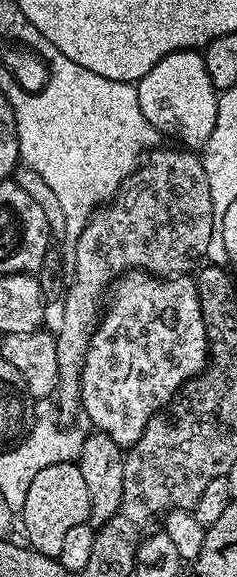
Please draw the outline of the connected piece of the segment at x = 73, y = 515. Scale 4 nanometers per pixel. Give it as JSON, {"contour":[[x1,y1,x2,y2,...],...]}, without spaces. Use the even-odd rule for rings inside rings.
{"contour":[[61,461,52,467,44,467,44,471,40,471,36,479,32,479,28,495,24,495,24,503,20,510,20,525,22,521,22,529,26,532,25,540,29,548,46,557,58,558,60,546,63,545,68,530,87,524,89,519,88,486,84,483,84,475,80,475,77,463]]}

